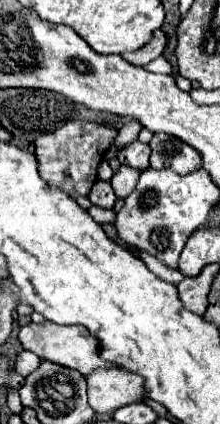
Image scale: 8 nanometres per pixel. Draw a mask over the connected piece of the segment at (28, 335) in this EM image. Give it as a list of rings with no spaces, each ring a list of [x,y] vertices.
[[[43,321],[43,323],[29,323],[25,327],[21,327],[19,333],[19,341],[23,345],[23,349],[33,351],[37,357],[59,363],[63,367],[71,367],[77,369],[81,375],[91,375],[95,369],[103,367],[103,369],[121,369],[117,363],[105,361],[101,357],[101,343],[97,337],[89,335],[87,327],[83,325],[57,325],[51,321]]]

